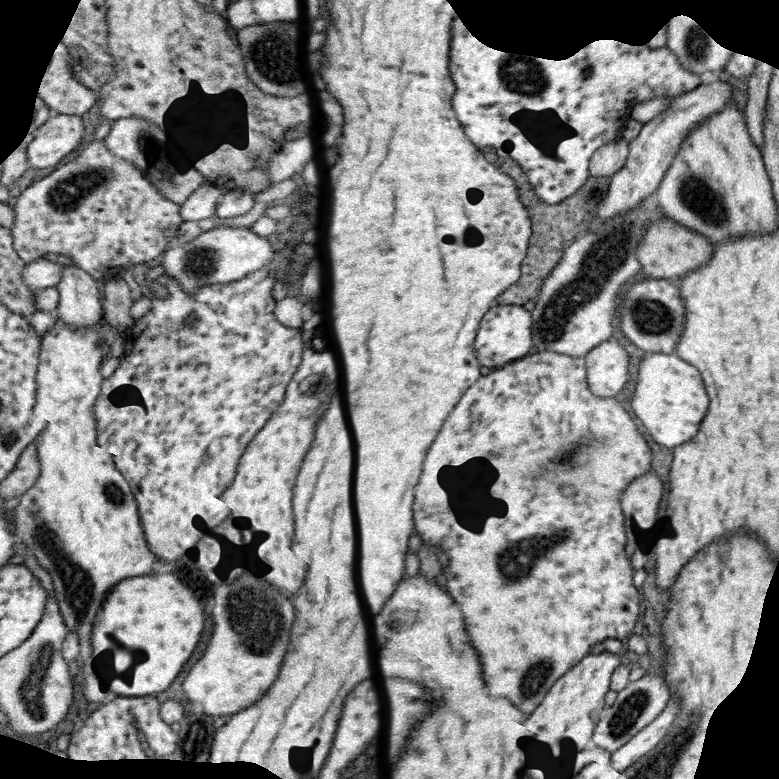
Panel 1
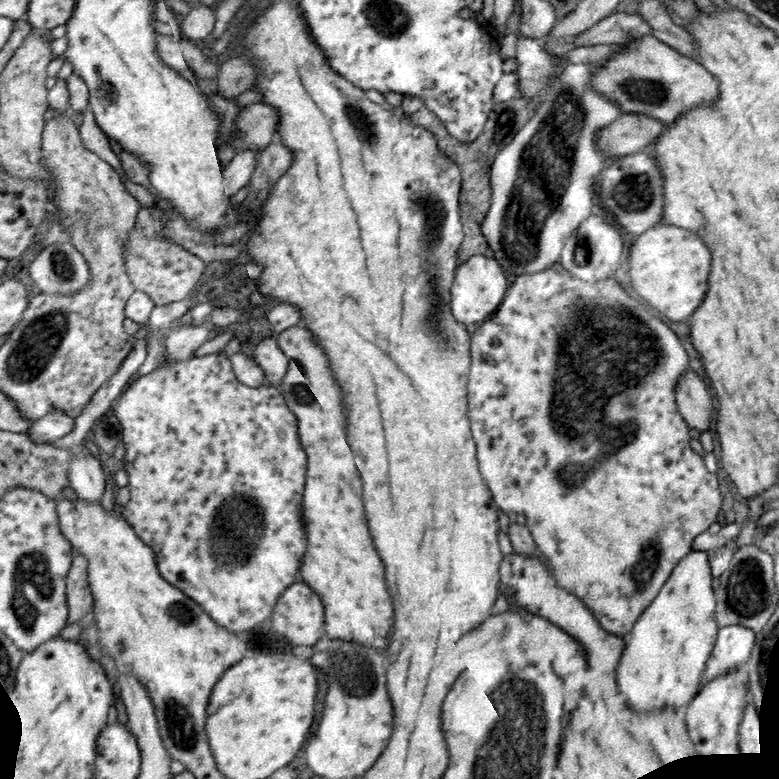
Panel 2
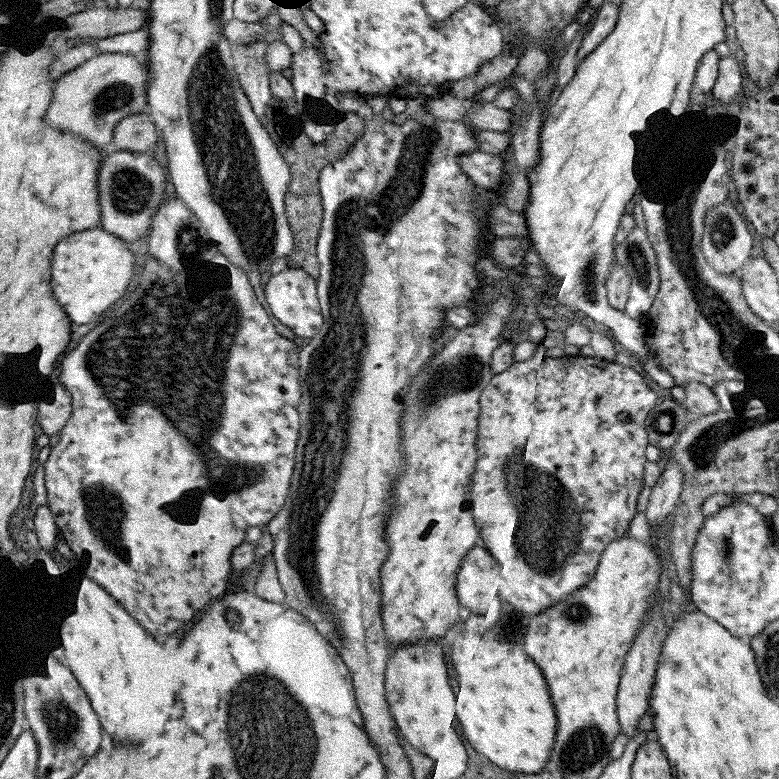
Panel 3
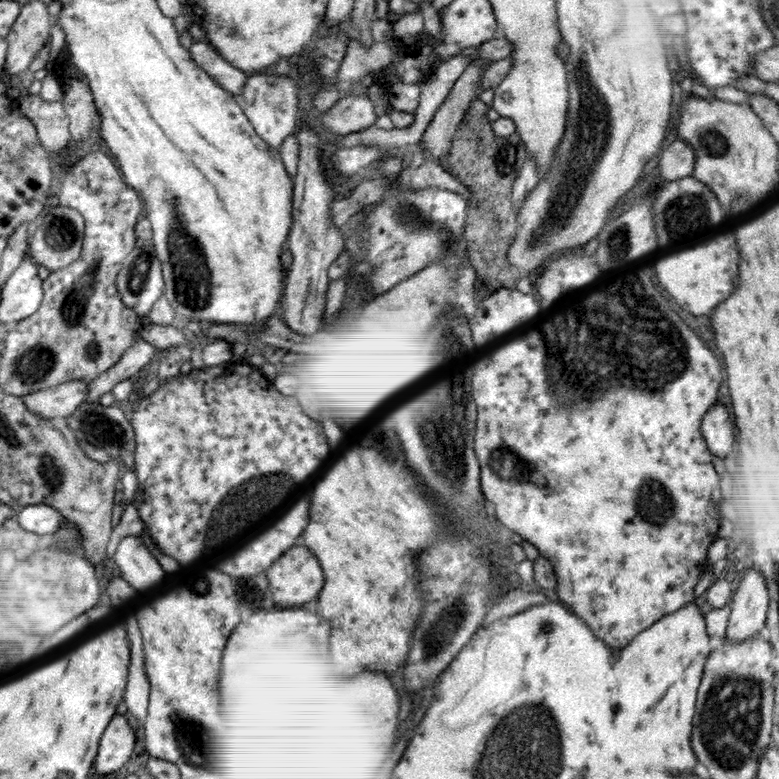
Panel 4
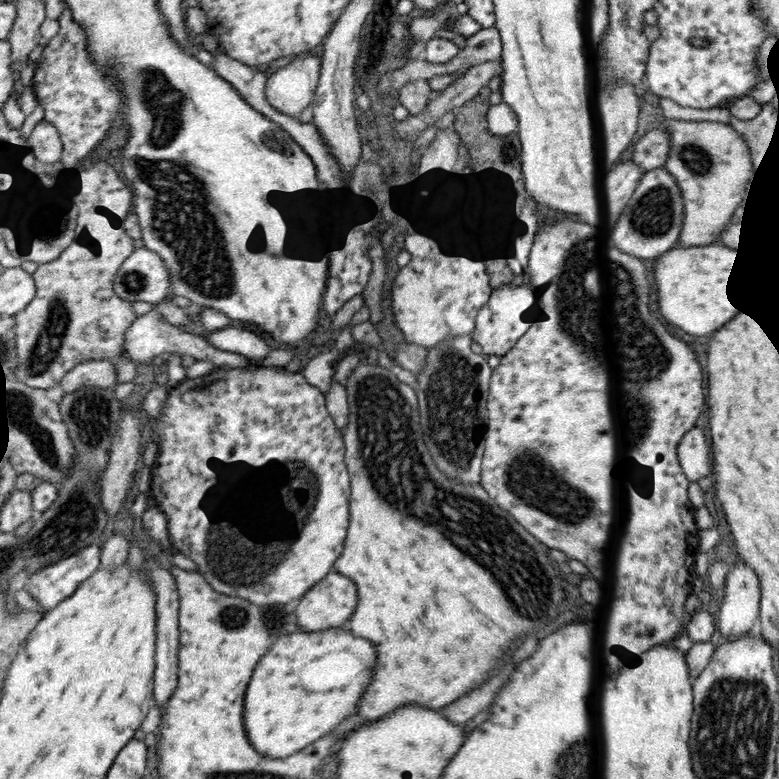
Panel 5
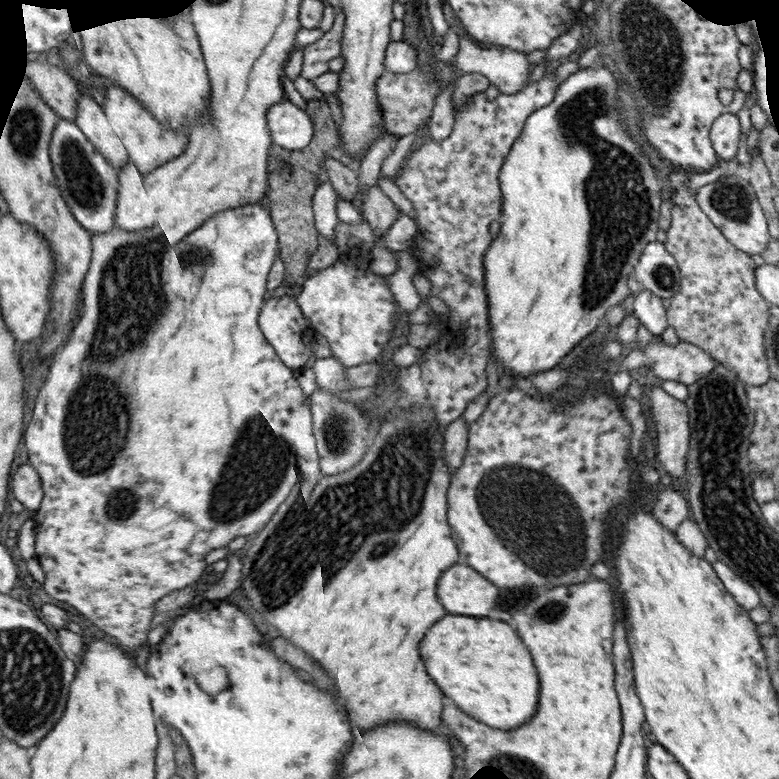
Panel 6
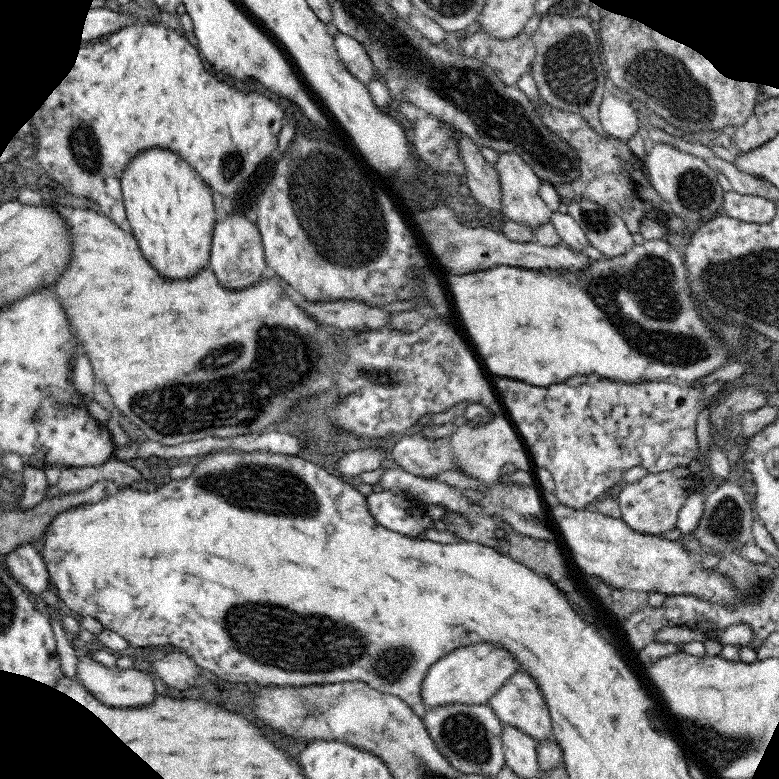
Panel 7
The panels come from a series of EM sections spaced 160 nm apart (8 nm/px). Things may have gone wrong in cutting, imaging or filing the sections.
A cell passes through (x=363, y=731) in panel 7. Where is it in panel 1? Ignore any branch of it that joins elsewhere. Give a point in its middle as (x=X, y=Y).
(x=713, y=177)

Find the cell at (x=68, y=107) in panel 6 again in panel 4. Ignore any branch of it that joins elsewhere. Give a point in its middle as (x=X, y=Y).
(x=676, y=162)

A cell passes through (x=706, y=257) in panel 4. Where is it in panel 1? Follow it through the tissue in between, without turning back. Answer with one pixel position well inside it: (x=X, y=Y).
(x=670, y=397)

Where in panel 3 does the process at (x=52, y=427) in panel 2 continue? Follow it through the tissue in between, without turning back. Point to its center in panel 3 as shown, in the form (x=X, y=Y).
(x=698, y=400)

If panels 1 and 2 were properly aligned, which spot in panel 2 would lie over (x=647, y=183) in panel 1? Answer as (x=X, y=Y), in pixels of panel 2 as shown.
(x=556, y=91)

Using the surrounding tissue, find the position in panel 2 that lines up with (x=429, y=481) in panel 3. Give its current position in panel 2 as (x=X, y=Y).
(x=362, y=510)

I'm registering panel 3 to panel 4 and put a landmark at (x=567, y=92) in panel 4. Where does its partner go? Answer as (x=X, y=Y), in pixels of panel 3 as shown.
(x=229, y=58)

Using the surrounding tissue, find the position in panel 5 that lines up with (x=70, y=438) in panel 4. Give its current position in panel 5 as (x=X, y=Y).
(x=75, y=426)

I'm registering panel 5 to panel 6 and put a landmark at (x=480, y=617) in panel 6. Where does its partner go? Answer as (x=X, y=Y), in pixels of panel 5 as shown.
(x=319, y=627)

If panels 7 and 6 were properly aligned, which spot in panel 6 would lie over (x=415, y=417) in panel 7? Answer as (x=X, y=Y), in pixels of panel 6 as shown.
(x=381, y=368)

